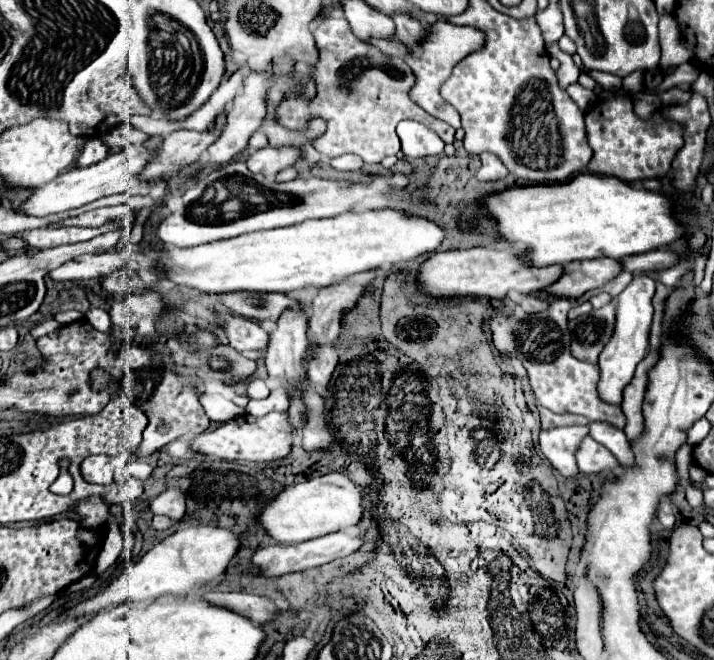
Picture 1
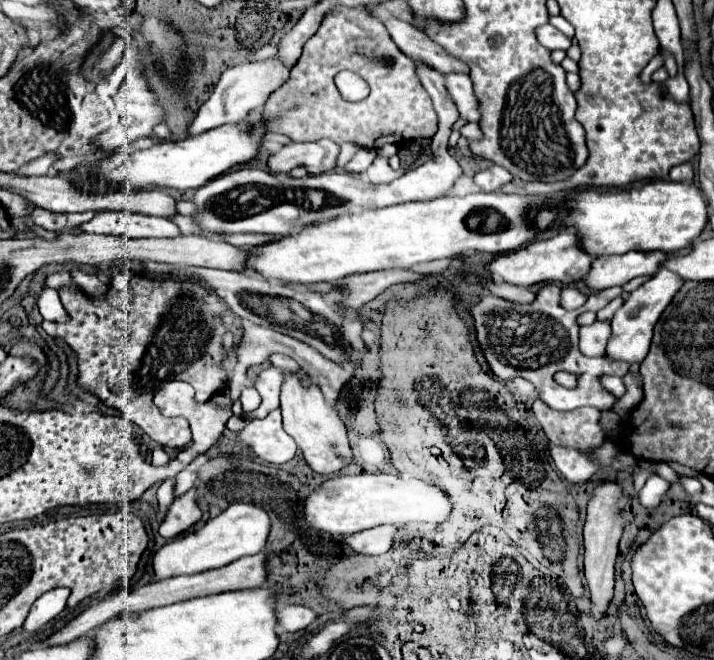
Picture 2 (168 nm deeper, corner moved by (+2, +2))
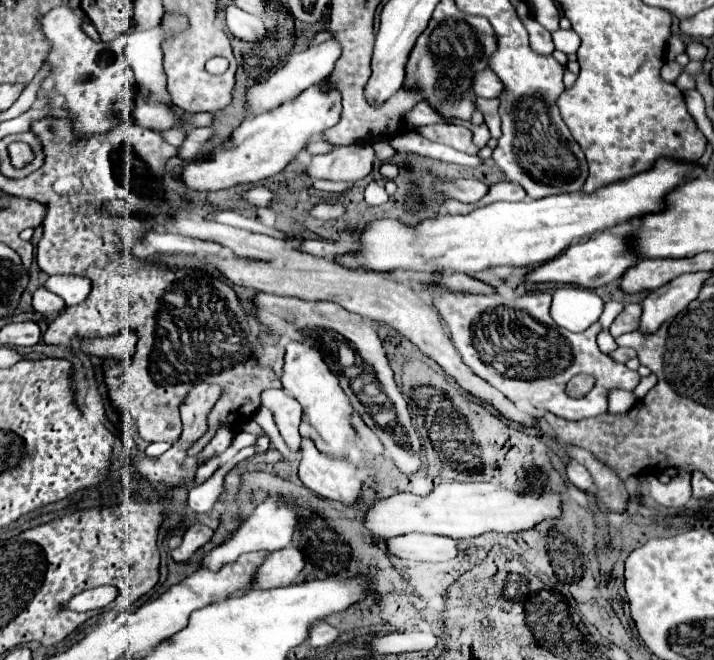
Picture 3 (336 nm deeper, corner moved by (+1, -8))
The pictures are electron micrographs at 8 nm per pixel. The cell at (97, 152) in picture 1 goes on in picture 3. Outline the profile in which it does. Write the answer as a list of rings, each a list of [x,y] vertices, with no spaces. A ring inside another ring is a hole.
[[[170,15],[162,27],[156,27],[152,31],[144,33],[128,33],[128,45],[126,45],[126,59],[134,71],[136,77],[136,95],[134,95],[134,105],[132,105],[132,117],[138,127],[150,129],[150,131],[168,131],[168,129],[192,129],[192,127],[208,127],[212,121],[212,113],[174,113],[170,105],[170,95],[166,89],[166,75],[162,69],[162,51],[160,51],[160,39],[164,35],[178,31],[184,27],[184,19],[176,19],[176,15]]]

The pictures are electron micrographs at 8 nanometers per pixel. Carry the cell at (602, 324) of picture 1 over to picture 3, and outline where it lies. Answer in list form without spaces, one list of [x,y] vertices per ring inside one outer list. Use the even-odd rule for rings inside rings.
[[[618,347],[616,351],[608,353],[608,357],[614,359],[614,361],[618,361],[618,363],[626,363],[628,359],[636,357],[636,351],[632,351],[632,349],[628,349],[628,347]]]

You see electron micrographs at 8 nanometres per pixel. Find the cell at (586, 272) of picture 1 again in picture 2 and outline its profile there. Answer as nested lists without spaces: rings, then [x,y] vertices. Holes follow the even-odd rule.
[[[651,251],[651,253],[625,253],[619,257],[597,257],[585,283],[591,289],[607,289],[613,285],[625,285],[633,277],[651,277],[659,271],[667,253]]]

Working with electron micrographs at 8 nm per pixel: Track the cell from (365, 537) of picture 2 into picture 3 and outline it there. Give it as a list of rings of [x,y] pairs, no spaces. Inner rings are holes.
[[[408,533],[386,539],[386,551],[404,561],[448,561],[456,555],[456,541],[438,535]]]

